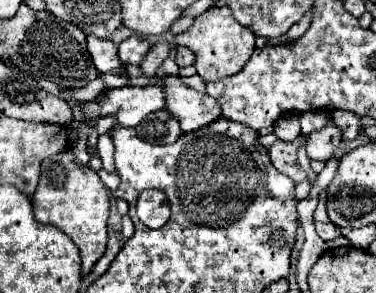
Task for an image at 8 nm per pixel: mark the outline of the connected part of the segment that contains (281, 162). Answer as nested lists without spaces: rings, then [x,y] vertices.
[[[302,136],[296,138],[294,142],[276,140],[276,142],[270,146],[270,150],[268,150],[270,160],[272,160],[272,164],[276,166],[276,170],[282,172],[282,174],[286,174],[286,176],[290,176],[296,184],[306,178],[306,172],[304,172],[304,168],[298,164],[298,158],[296,158],[296,150],[298,150],[298,146],[302,144],[302,140],[304,140]]]

